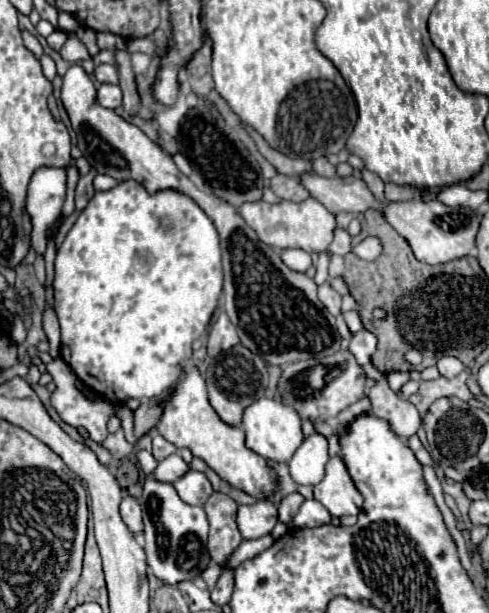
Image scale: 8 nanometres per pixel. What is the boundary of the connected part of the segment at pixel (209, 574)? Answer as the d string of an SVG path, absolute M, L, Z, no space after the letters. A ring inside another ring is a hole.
M210 563L210 565L200 573L200 579L202 579L202 581L206 581L208 589L212 589L212 587L214 587L214 583L218 581L218 567L216 567L214 563Z

